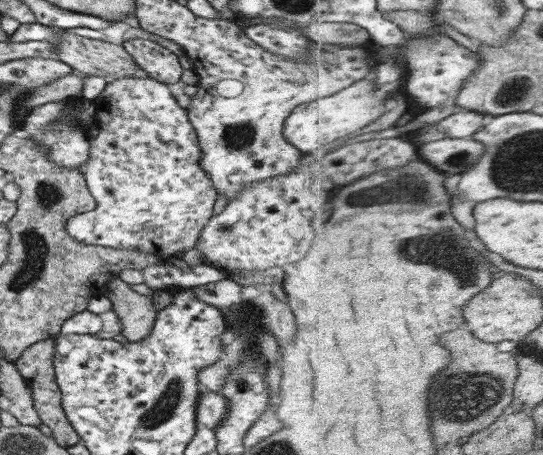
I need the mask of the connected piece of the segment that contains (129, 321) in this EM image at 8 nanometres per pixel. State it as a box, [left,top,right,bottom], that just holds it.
[106,277,157,342]

